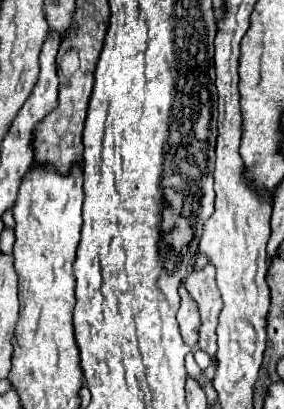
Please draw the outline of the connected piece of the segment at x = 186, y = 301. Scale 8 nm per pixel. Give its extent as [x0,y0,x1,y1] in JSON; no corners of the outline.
[177,282,199,346]

